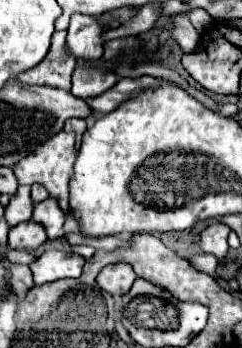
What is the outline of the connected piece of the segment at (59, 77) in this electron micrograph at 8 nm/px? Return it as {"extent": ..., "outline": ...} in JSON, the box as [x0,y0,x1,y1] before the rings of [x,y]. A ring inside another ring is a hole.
{"extent":[17,31,77,91],"outline":[[[55,31],[47,57],[39,63],[39,67],[25,71],[17,79],[27,85],[49,85],[49,87],[69,91],[71,73],[76,67],[77,59],[65,55],[65,37],[67,37],[67,31]]]}

